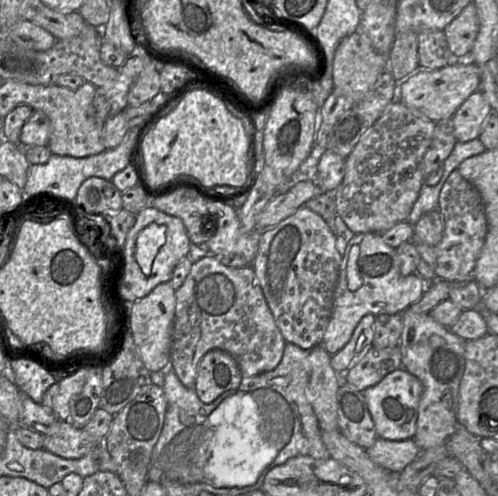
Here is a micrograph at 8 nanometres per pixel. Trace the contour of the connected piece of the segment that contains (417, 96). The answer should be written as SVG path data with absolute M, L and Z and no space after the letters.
M449 64L445 67L428 70L418 69L403 81L396 81L395 100L423 114L437 123L451 119L461 104L475 91L480 90L481 72L475 64Z

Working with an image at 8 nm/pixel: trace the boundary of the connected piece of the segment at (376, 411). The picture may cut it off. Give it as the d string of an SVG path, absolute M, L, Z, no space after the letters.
M404 368L388 373L379 383L363 391L379 438L393 441L413 439L422 392L420 380Z

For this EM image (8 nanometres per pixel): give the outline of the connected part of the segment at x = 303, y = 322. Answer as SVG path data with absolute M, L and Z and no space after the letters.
M301 206L293 215L275 227L259 231L261 231L259 249L251 265L282 336L286 342L304 350L322 345L324 332L332 313L334 291L343 257L336 248L336 235L320 215L305 206Z

